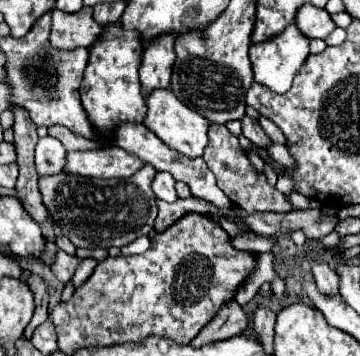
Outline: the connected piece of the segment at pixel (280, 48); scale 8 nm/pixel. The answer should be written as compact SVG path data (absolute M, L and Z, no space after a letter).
M289 24L279 36L261 42L261 44L253 44L251 50L251 64L253 64L253 74L255 74L255 82L267 86L269 90L283 94L291 88L291 82L297 74L297 70L301 70L305 58L309 56L309 38L305 38L301 34L301 30L297 30L295 24Z

